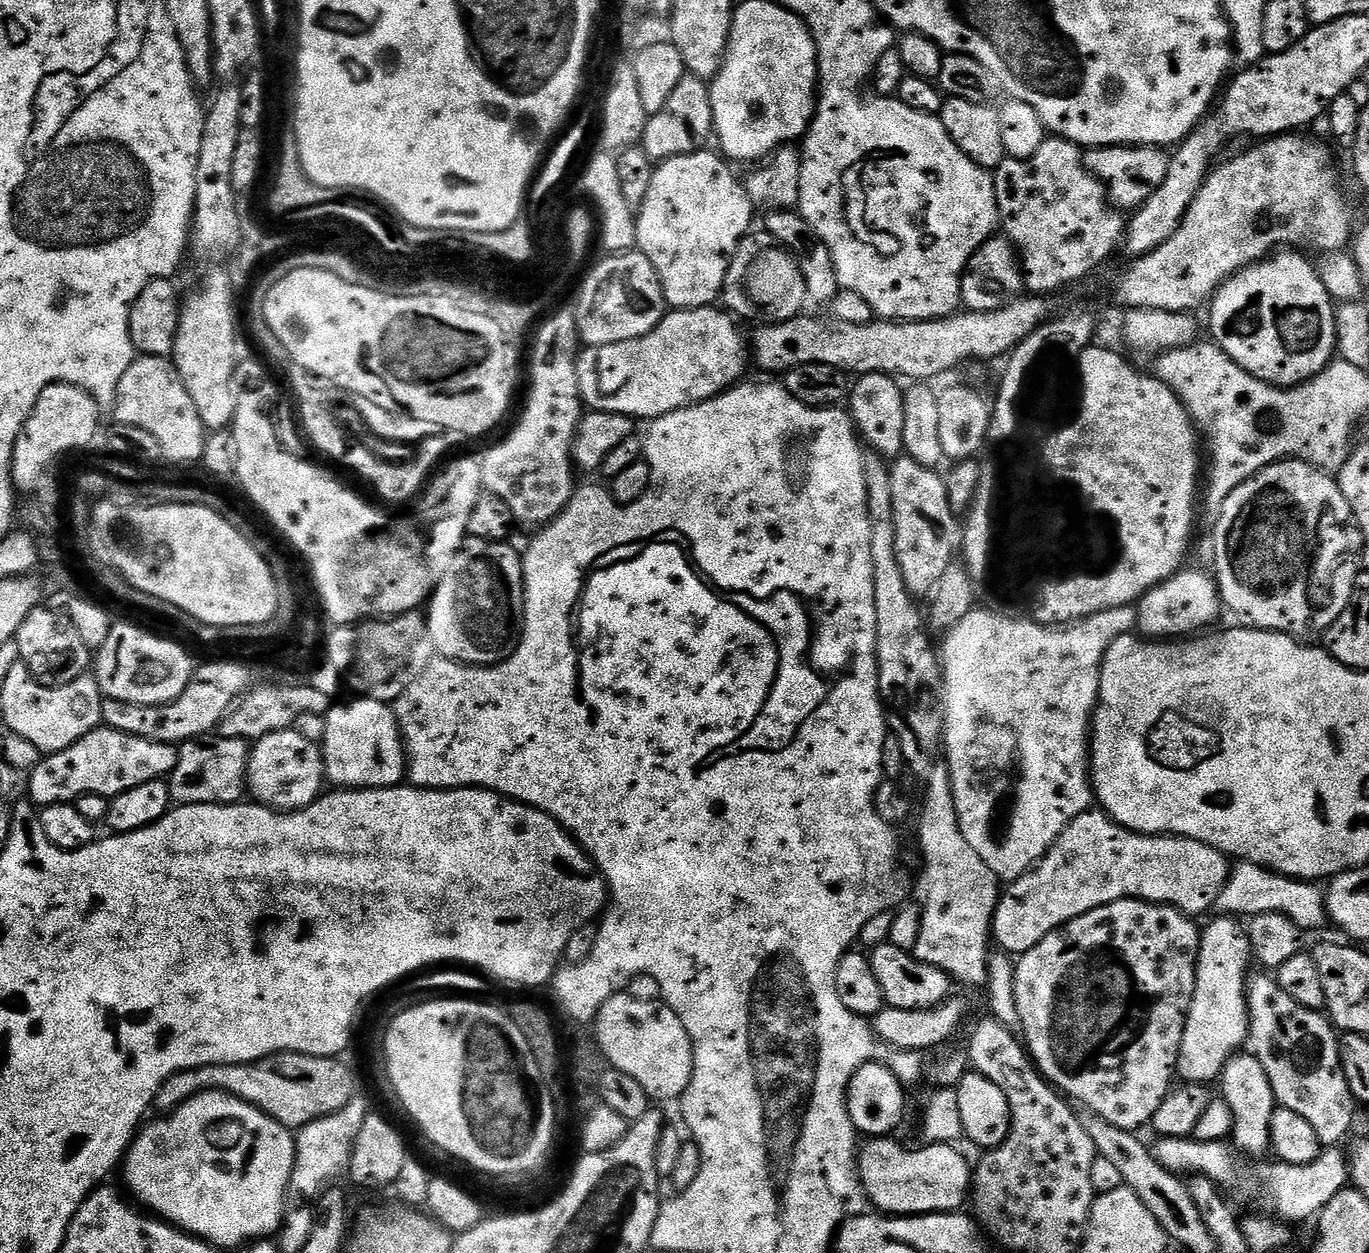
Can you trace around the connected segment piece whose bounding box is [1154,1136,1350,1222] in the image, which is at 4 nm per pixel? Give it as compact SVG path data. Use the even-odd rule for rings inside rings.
M1195 1138L1157 1139L1154 1151L1158 1162L1177 1174L1195 1174L1205 1176L1219 1184L1221 1189L1236 1188L1242 1199L1254 1200L1263 1213L1271 1214L1284 1222L1292 1220L1308 1220L1319 1217L1320 1211L1350 1184L1350 1160L1347 1155L1340 1153L1336 1146L1328 1146L1321 1151L1314 1162L1305 1164L1260 1164L1264 1162L1249 1162L1243 1155L1234 1151L1228 1142L1202 1142Z

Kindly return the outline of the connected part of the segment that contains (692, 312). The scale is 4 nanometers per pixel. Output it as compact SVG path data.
M719 307L686 308L669 311L659 326L642 338L597 348L585 347L576 361L580 399L593 412L613 412L633 417L637 421L651 422L659 416L719 396L729 386L741 383L745 379L744 371L748 364L750 368L750 348L746 340L744 344L739 326L727 311Z

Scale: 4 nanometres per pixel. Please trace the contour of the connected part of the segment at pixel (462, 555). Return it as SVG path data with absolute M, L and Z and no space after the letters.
M478 540L461 548L460 553L454 558L450 570L444 575L442 582L436 587L435 592L432 593L427 601L426 609L428 608L428 612L426 611L426 619L428 621L428 633L432 639L432 647L439 655L441 652L446 659L452 660L448 662L473 666L491 666L499 664L501 660L505 659L506 653L513 647L514 641L521 631L524 619L524 561L521 553L519 551L515 552L510 545L511 543L498 540Z

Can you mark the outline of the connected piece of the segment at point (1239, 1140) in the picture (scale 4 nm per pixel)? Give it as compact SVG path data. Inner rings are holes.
M1241 1050L1231 1056L1226 1066L1220 1071L1218 1085L1219 1095L1230 1106L1232 1115L1231 1143L1237 1153L1248 1158L1260 1158L1263 1152L1271 1149L1270 1114L1277 1108L1276 1095L1270 1086L1270 1078L1266 1078L1266 1069L1262 1062L1251 1051Z

